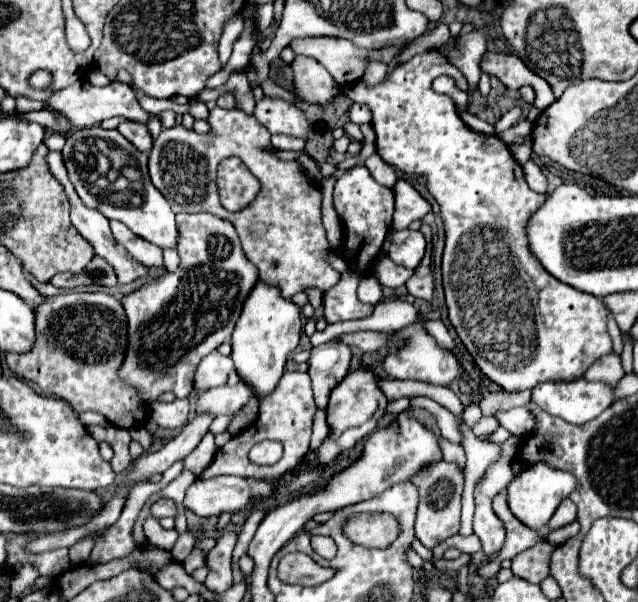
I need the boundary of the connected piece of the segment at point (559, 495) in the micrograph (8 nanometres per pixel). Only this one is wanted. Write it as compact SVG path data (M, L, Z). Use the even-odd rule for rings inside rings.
M536 463L528 469L524 469L524 473L520 473L520 477L516 477L510 485L508 485L508 505L510 511L530 529L540 529L542 525L546 525L552 517L552 513L556 511L558 503L568 497L572 491L576 489L576 478L572 473L554 469L546 463Z

